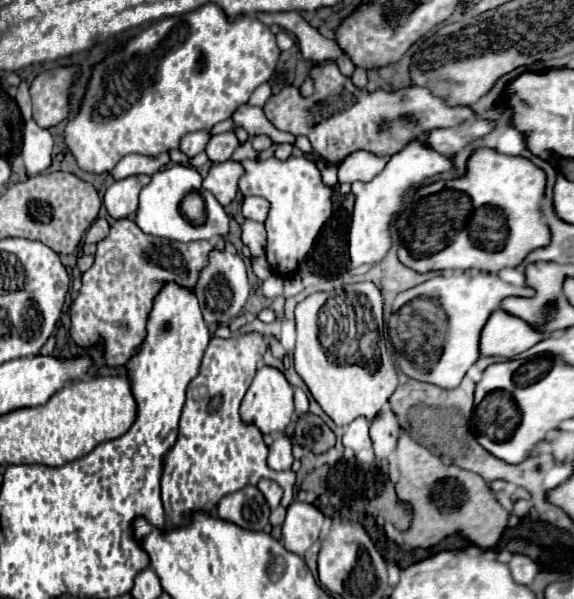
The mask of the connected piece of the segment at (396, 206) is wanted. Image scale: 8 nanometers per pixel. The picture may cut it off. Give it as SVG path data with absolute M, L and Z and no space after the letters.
M414 140L404 150L396 152L390 158L390 162L386 164L386 168L372 182L368 182L368 184L354 182L351 185L351 192L356 194L356 206L354 206L354 216L352 216L352 226L350 226L348 238L350 264L362 266L362 264L380 262L380 258L384 258L384 254L392 246L388 226L390 226L392 216L402 210L408 188L412 190L412 188L424 184L426 178L446 172L446 170L452 170L452 162L446 156L436 154L434 150L426 148L422 140Z

